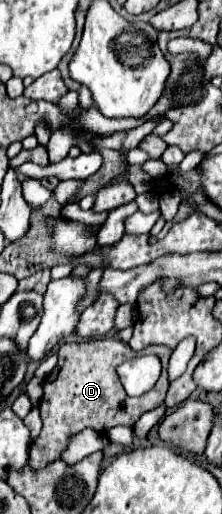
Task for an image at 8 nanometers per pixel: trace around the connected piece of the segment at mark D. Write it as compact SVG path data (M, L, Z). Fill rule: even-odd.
M96 338L88 342L66 342L58 348L58 364L56 368L44 378L42 390L44 396L40 400L40 416L42 416L42 432L34 440L30 448L30 466L34 470L44 468L48 462L60 458L62 450L68 444L68 438L72 434L82 432L84 428L94 428L102 434L106 434L114 426L132 426L138 422L138 418L144 412L154 410L164 402L166 392L168 392L168 358L170 350L166 346L150 346L144 352L134 352L128 344L124 344L118 338ZM140 354L154 354L160 356L162 362L162 374L156 382L156 386L146 392L140 398L132 398L124 392L116 368L128 360L128 356L140 356Z

